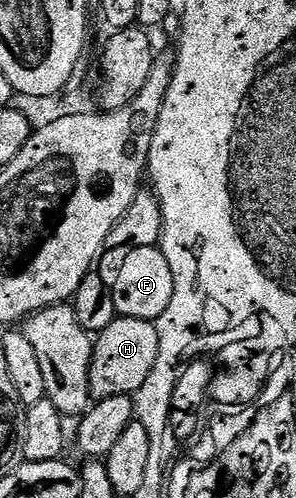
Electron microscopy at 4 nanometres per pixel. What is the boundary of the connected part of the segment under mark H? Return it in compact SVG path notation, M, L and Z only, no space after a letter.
M122 315L114 318L107 329L103 329L96 336L93 344L93 356L91 357L91 369L89 370L89 393L94 400L107 397L119 397L120 395L132 396L151 377L151 369L159 357L159 333L156 322L148 319L136 319Z

